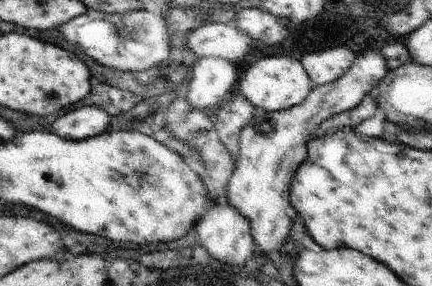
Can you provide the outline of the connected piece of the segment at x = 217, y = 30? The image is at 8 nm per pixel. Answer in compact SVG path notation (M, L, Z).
M206 23L186 34L186 46L199 57L223 57L228 61L242 61L256 43L232 23Z

